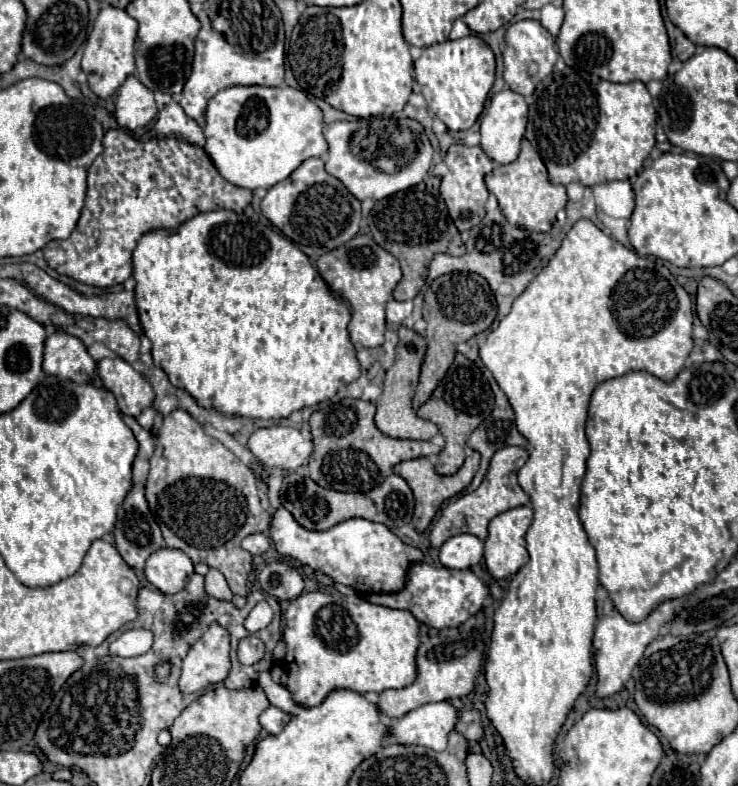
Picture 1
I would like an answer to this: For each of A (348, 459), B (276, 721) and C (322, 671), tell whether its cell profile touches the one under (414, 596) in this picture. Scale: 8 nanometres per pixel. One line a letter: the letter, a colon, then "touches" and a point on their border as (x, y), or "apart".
A: apart
B: apart
C: touches (394, 608)

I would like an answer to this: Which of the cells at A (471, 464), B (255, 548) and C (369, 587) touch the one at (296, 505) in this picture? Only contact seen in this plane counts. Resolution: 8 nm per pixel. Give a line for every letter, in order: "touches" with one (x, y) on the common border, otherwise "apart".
A: touches (410, 490)
B: apart
C: touches (337, 524)

